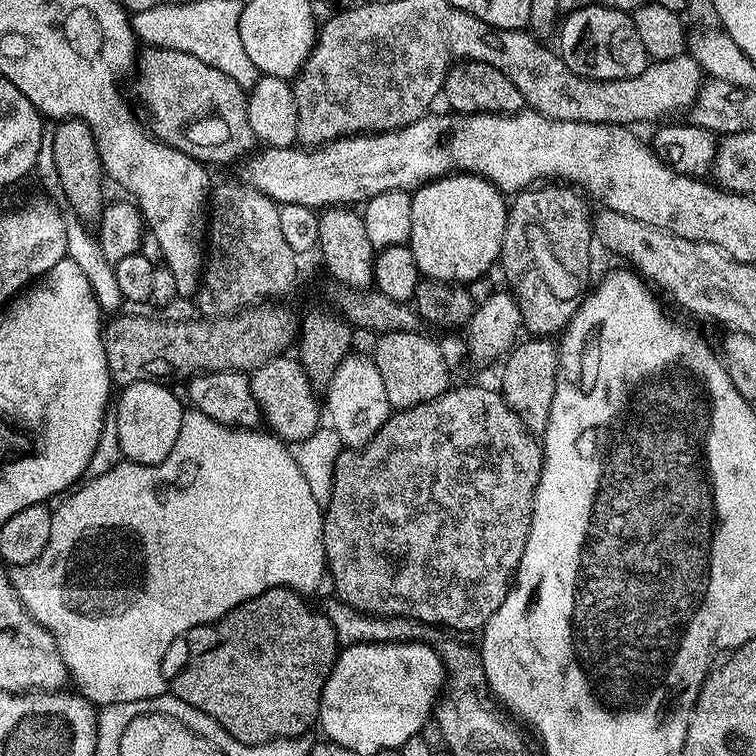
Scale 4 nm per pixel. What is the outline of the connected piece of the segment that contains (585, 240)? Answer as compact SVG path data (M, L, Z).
M544 182L539 186L529 186L522 192L515 193L511 197L508 204L508 221L506 222L506 230L502 238L502 246L500 247L499 267L504 267L504 272L508 275L507 287L515 296L518 306L520 307L520 322L525 333L531 334L536 338L552 338L563 333L571 322L573 314L579 308L581 300L584 299L589 291L590 283L588 284L588 243L593 243L594 240L594 216L590 211L588 213L589 201L586 199L583 191L577 190L575 187L569 186L564 182Z

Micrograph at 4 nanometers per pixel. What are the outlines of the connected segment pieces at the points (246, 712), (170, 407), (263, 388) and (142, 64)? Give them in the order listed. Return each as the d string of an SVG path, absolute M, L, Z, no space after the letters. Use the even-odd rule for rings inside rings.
M271 588L246 602L242 602L234 610L230 610L220 620L215 620L209 624L199 624L196 628L190 629L186 637L188 643L188 661L184 664L184 669L176 676L176 681L171 681L170 688L175 696L182 702L202 710L210 718L214 718L231 734L240 744L268 744L271 740L291 740L303 737L304 732L308 732L319 721L320 699L326 686L326 680L330 678L332 667L336 664L338 655L338 641L336 631L332 623L328 621L327 615L316 608L311 608L307 604L305 597L292 588Z
M143 380L123 385L119 389L114 411L118 422L118 446L125 461L134 464L161 464L170 450L174 450L186 408L182 400L180 405L179 398L168 387L164 382Z
M288 354L273 356L263 366L251 373L254 398L258 402L263 419L273 428L281 441L299 442L310 438L322 424L322 404L316 401L317 389L313 388L306 370L299 359L288 357Z
M151 46L143 50L145 52L139 53L134 64L136 96L144 103L144 108L152 119L151 135L208 166L228 164L236 159L239 161L257 147L254 130L250 130L248 98L245 89L240 88L238 82L234 82L234 78L226 78L222 70L214 70L214 66L206 66L202 58L194 58L194 54L186 54L182 50L166 50Z

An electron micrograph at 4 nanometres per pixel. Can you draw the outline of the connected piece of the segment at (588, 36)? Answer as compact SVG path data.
M594 2L585 8L571 9L567 15L558 28L558 55L574 74L585 80L626 80L642 74L650 63L627 11L598 6Z

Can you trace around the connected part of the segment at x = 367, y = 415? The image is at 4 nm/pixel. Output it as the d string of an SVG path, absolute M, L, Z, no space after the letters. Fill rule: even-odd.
M349 354L334 370L334 378L326 390L326 416L330 419L330 426L340 436L341 445L350 448L362 448L378 434L380 427L387 422L390 415L390 405L386 398L386 386L382 382L382 374L378 374L378 366L371 355Z

